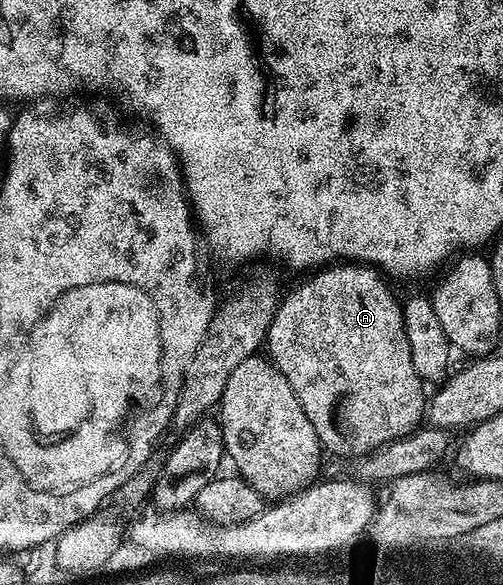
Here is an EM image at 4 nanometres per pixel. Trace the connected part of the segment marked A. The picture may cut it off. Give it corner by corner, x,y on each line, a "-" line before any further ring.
338,262
305,279
309,278
280,301
264,347
269,359
291,382
291,390
299,398
303,414
311,418
322,449
326,453
368,454
408,432
416,432
427,412
427,388
415,370
415,362
411,362
402,301
397,301
385,285
386,277
368,264

